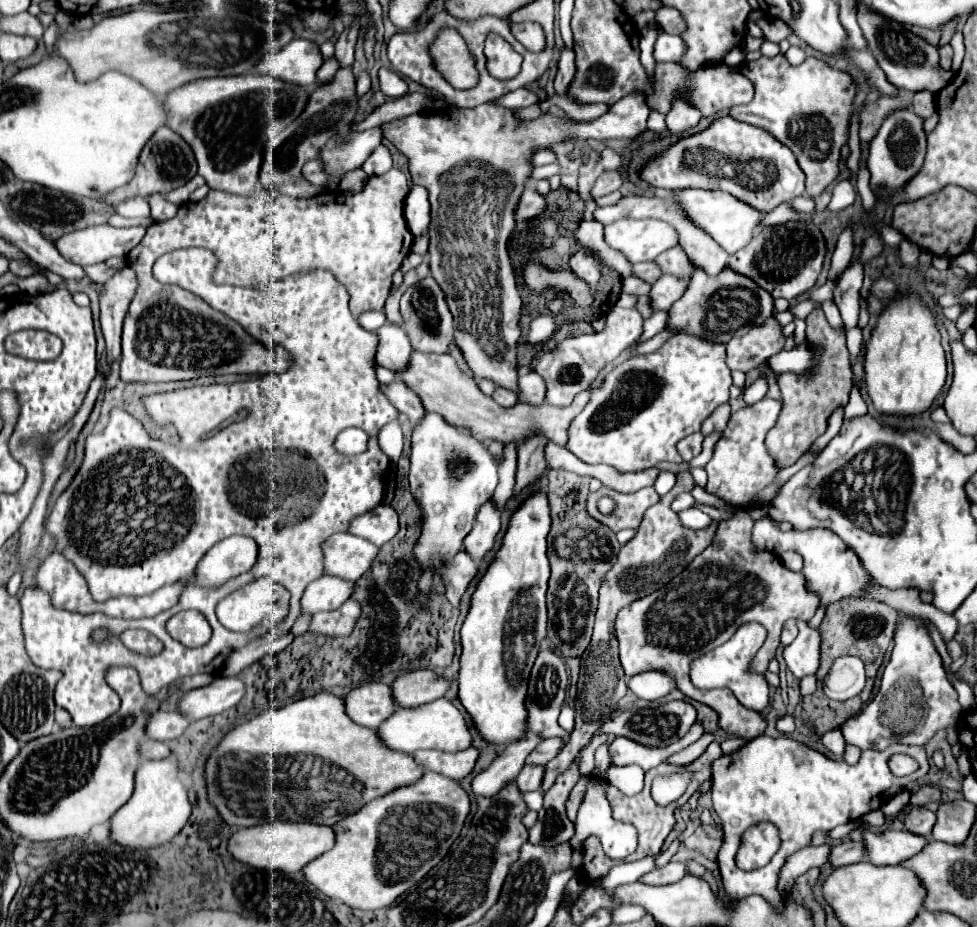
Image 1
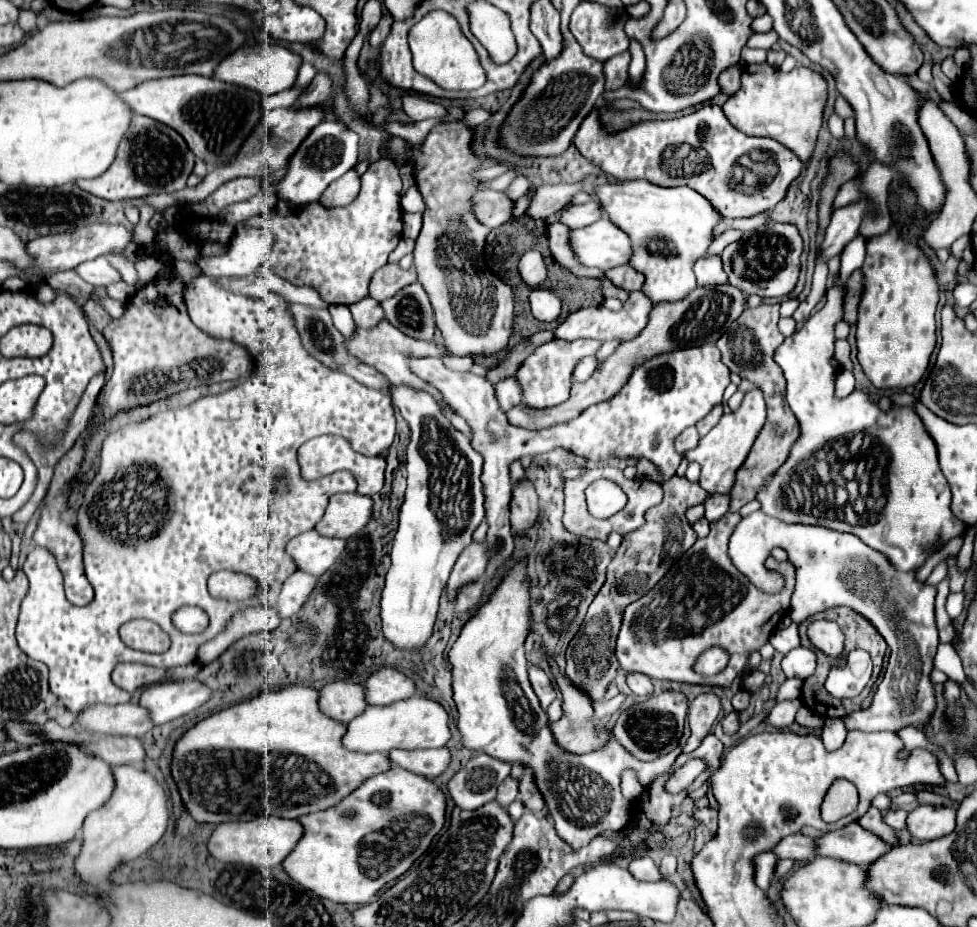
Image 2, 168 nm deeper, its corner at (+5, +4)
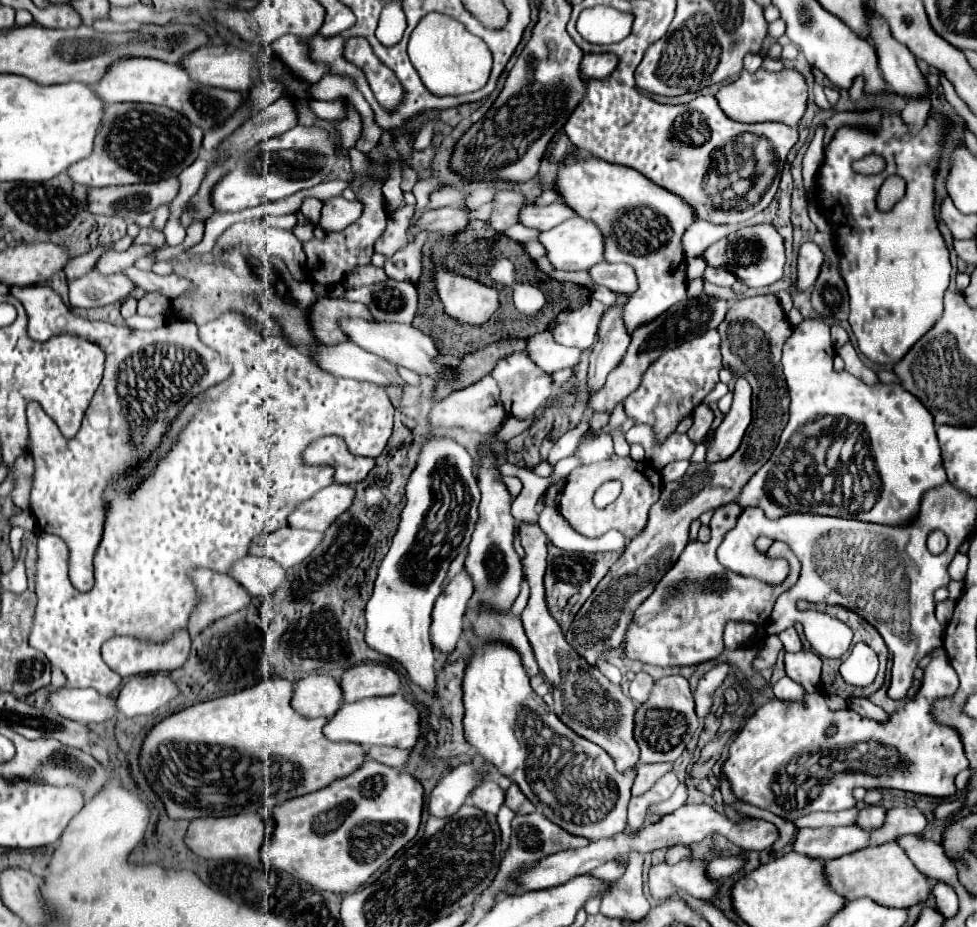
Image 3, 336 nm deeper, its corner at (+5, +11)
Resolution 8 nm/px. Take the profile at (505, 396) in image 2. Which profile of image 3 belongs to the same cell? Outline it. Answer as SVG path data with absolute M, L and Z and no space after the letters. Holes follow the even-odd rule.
M483 377L475 385L469 385L461 391L451 393L443 401L439 401L431 411L429 411L429 425L433 429L437 427L459 427L465 431L477 431L481 435L491 435L497 427L501 427L505 421L503 417L503 407L499 405L499 387L491 377Z

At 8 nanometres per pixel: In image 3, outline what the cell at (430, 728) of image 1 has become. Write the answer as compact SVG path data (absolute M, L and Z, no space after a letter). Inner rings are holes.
M401 695L369 697L355 703L343 703L339 711L323 727L323 735L331 741L351 741L363 747L387 745L411 749L419 737L419 711Z

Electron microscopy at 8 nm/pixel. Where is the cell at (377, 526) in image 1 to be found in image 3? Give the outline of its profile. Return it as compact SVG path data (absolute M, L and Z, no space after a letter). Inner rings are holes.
M329 485L315 493L311 499L297 505L297 509L287 517L289 527L319 531L323 533L335 517L339 517L353 501L355 489L351 485Z

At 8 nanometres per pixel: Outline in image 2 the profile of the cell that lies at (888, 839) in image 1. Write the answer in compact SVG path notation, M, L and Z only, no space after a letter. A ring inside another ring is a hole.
M851 822L835 832L817 838L819 856L839 858L861 868L867 868L891 850L891 844L873 832L867 832L859 822Z

